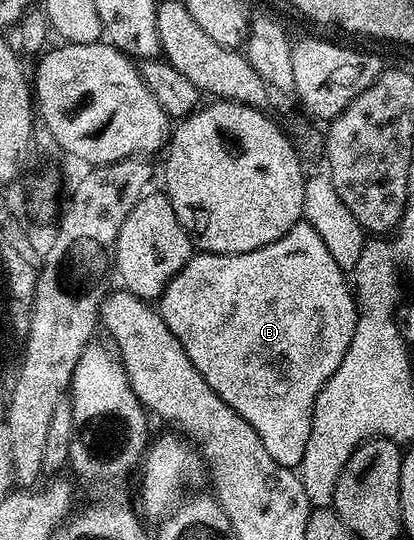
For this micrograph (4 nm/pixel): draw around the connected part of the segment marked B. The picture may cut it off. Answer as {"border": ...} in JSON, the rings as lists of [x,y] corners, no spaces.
{"border":[[[296,222],[278,240],[259,250],[234,256],[224,256],[214,252],[201,252],[190,256],[189,261],[181,267],[179,274],[175,274],[175,278],[171,278],[171,282],[159,297],[159,311],[163,322],[167,322],[167,326],[175,334],[196,369],[203,374],[207,384],[219,394],[222,402],[232,412],[243,417],[255,430],[255,434],[259,434],[259,442],[263,442],[263,450],[267,450],[267,454],[271,454],[271,458],[275,458],[275,462],[279,462],[279,466],[284,468],[300,469],[303,450],[307,450],[307,438],[311,438],[313,407],[319,390],[328,382],[331,374],[335,374],[339,362],[343,362],[343,354],[347,354],[347,346],[351,346],[351,338],[355,334],[359,309],[354,289],[352,287],[349,289],[345,276],[347,276],[346,269],[335,262],[330,251],[327,250],[326,243],[316,230],[306,222]]]}

